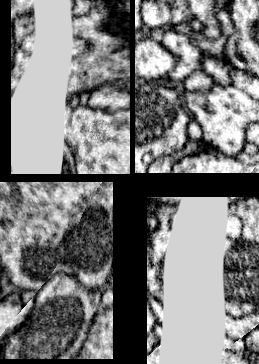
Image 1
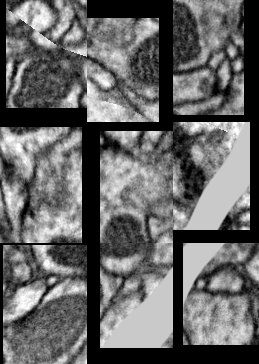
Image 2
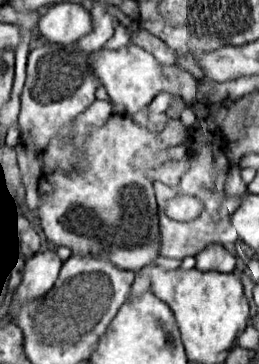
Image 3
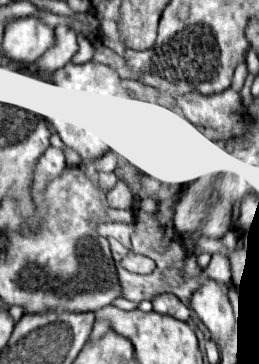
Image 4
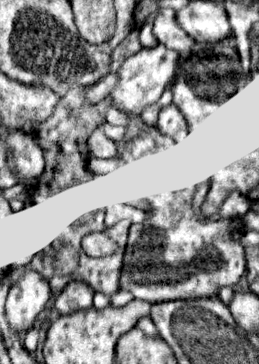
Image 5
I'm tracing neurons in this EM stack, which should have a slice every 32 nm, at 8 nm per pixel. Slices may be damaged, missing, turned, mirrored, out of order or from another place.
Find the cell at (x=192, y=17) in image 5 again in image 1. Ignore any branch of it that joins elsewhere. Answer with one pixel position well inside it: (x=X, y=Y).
(x=149, y=60)

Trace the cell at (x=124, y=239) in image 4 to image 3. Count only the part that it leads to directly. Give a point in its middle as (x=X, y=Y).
(x=169, y=173)

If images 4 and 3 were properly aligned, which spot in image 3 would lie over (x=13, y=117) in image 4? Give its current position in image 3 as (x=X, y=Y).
(x=58, y=73)

